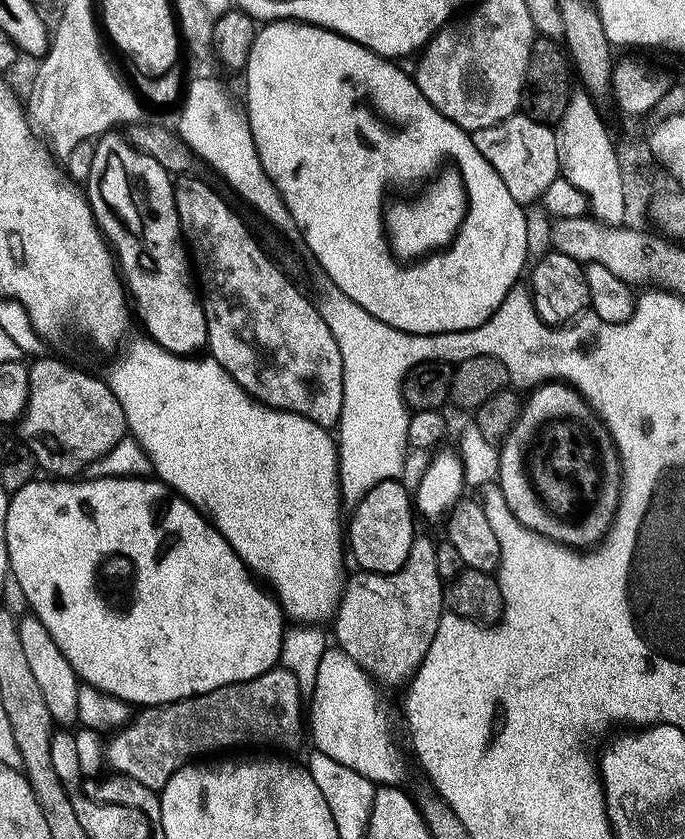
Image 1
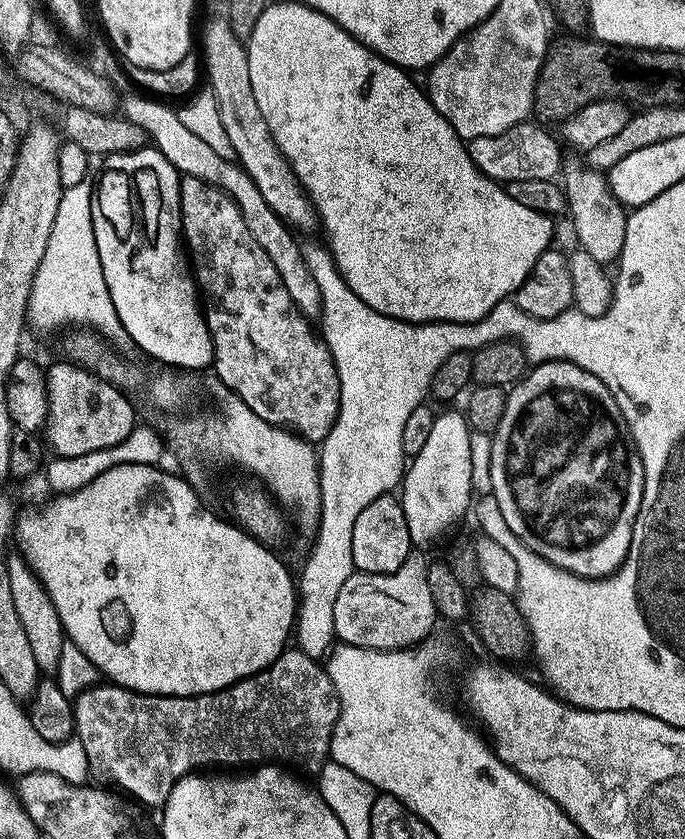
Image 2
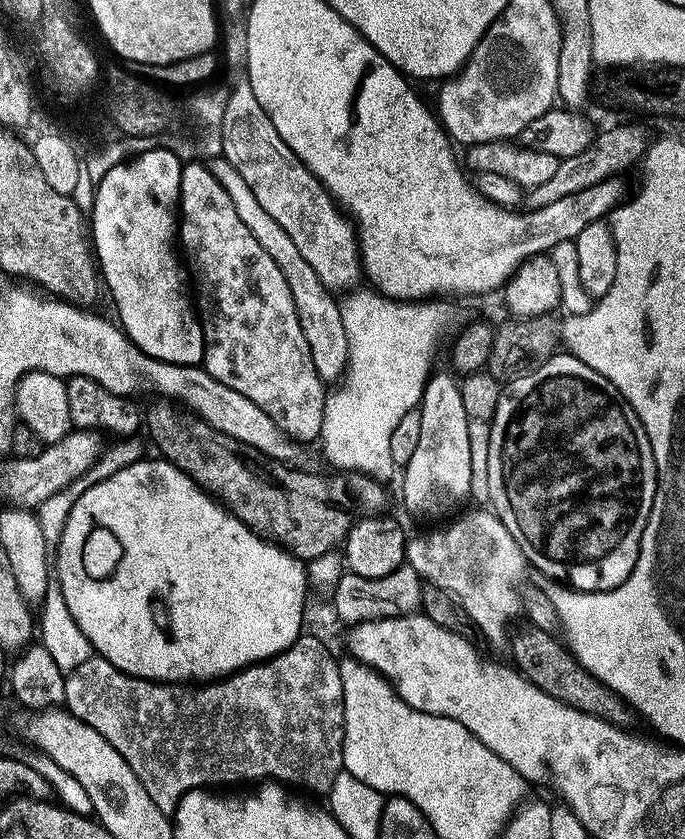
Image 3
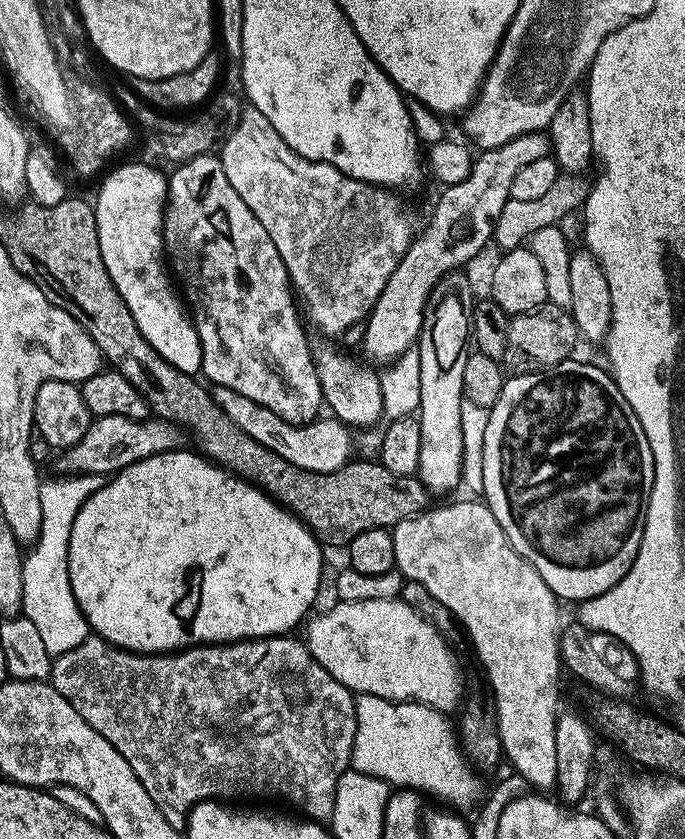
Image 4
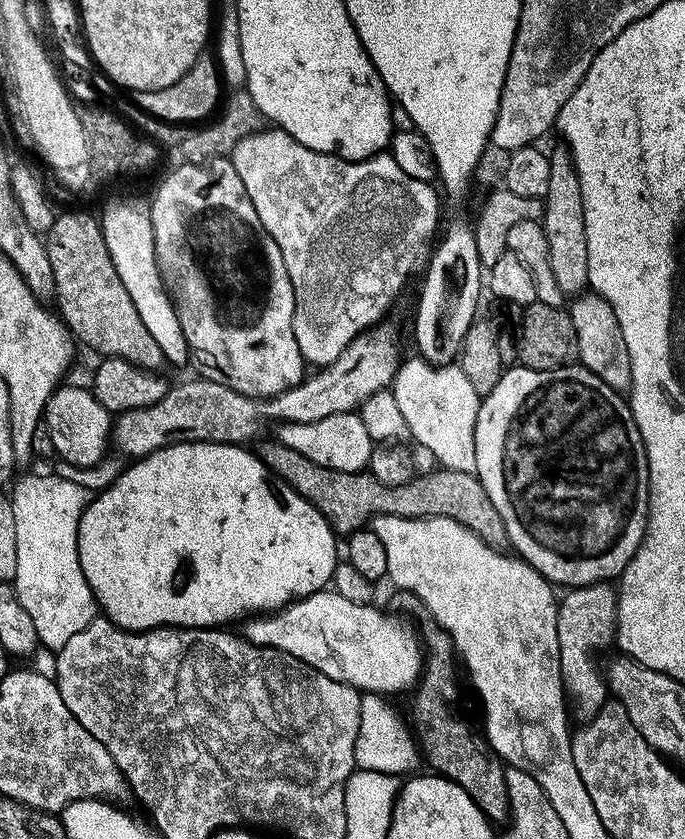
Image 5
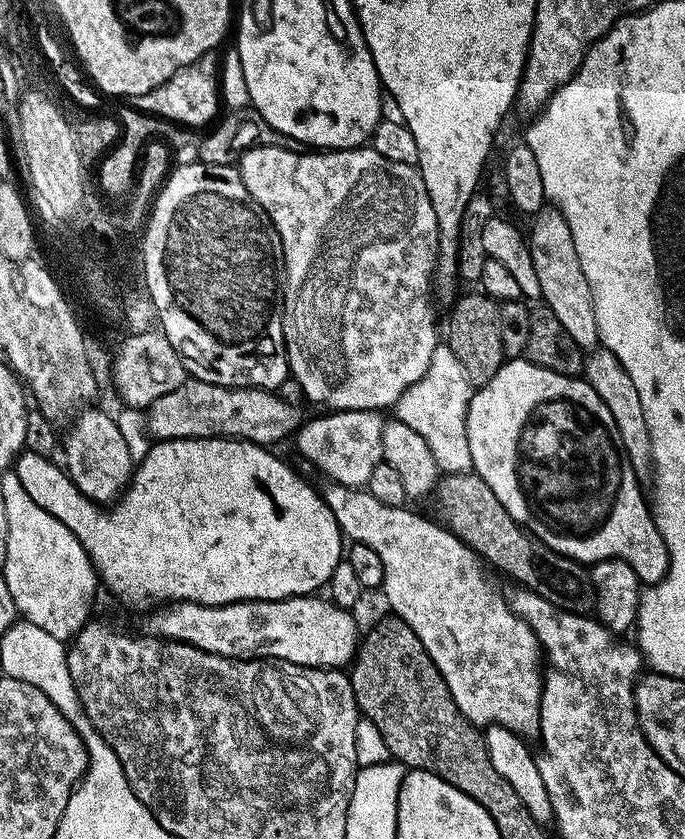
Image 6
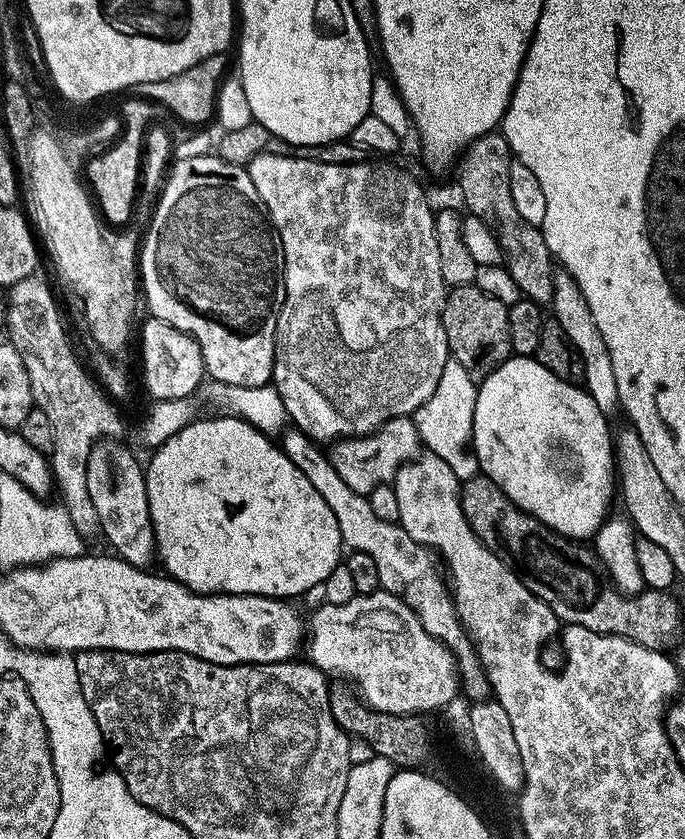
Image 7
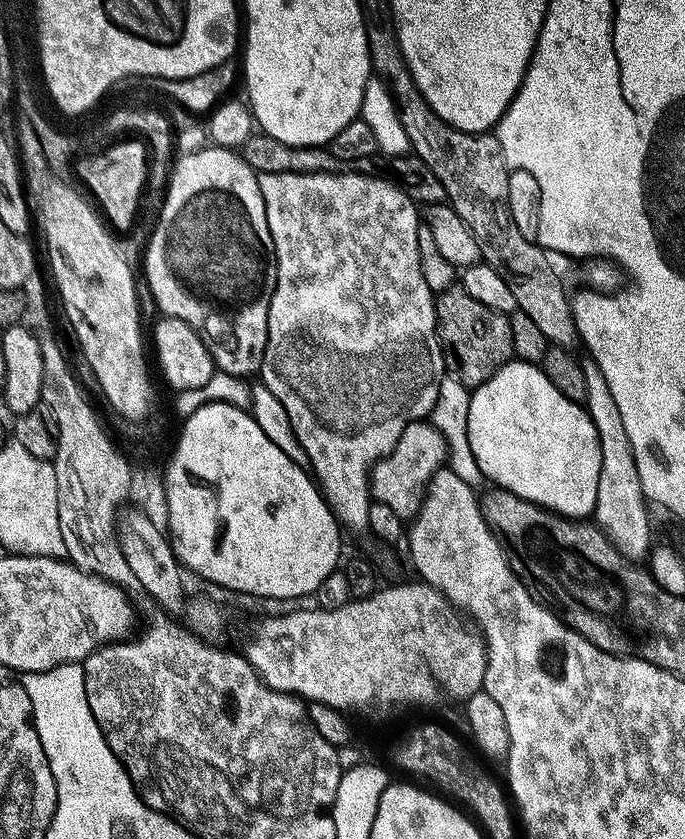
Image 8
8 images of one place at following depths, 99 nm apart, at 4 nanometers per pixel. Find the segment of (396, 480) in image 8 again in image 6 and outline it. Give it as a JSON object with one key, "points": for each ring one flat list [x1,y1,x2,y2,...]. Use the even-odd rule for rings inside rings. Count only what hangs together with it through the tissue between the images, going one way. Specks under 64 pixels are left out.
{"points":[[371,408,349,412,332,410,327,414,329,416,305,419,295,437,296,444,314,467,321,468,328,475,329,481,344,484,348,488,363,489,370,474,374,474,374,466,384,459,382,430,386,423,385,417,380,417,383,415]]}

